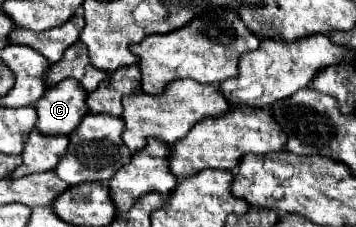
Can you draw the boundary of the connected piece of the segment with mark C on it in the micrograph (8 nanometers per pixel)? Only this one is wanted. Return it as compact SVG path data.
M65 79L47 87L43 97L35 103L35 129L41 135L69 135L87 113L85 97L87 93L75 79Z

